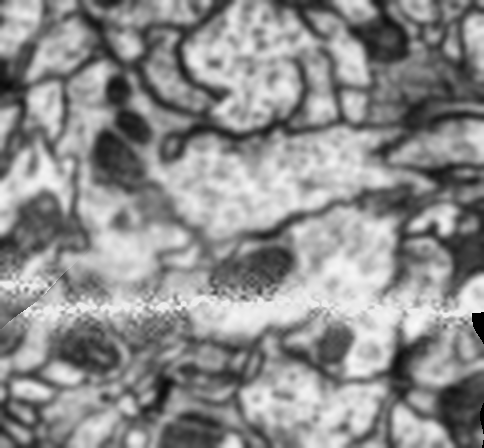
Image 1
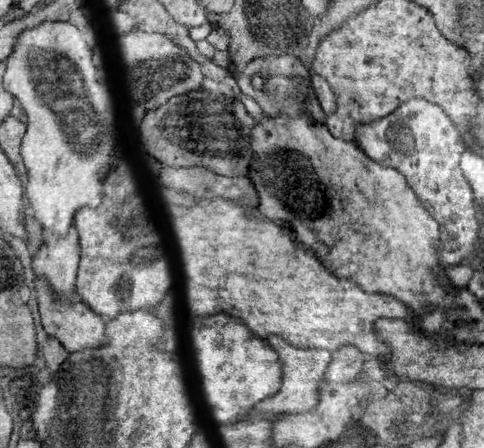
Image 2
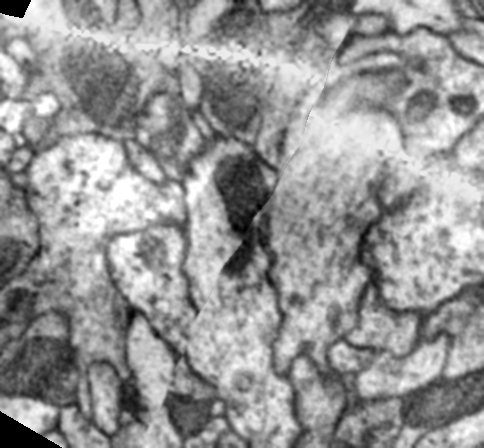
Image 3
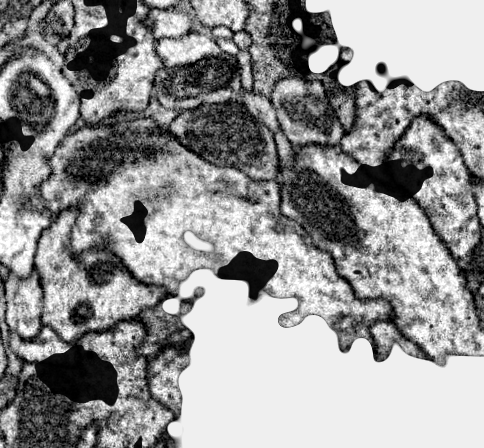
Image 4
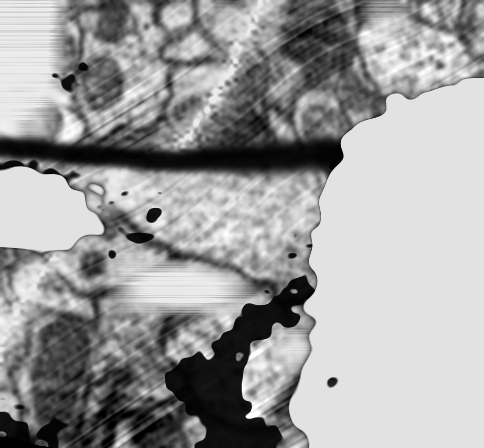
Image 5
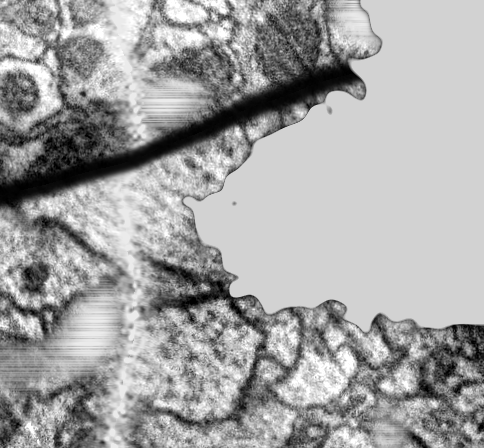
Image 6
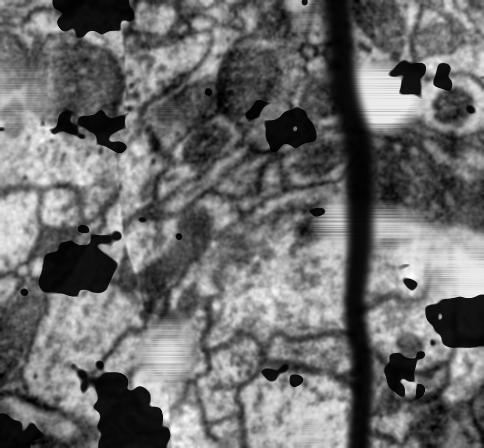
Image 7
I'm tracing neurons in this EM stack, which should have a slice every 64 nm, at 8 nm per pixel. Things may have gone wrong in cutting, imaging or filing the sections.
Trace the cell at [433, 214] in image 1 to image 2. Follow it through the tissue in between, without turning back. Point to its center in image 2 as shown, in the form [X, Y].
[461, 274]

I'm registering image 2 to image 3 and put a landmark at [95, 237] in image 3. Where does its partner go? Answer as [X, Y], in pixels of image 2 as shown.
[419, 84]

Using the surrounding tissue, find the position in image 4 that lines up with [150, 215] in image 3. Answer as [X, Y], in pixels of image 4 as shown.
[380, 132]

